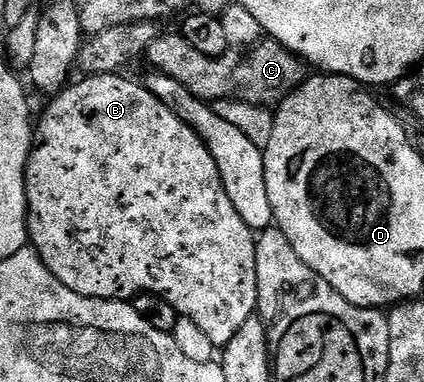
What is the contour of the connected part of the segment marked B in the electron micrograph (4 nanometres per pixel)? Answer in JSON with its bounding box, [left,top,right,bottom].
[26,74,258,348]

